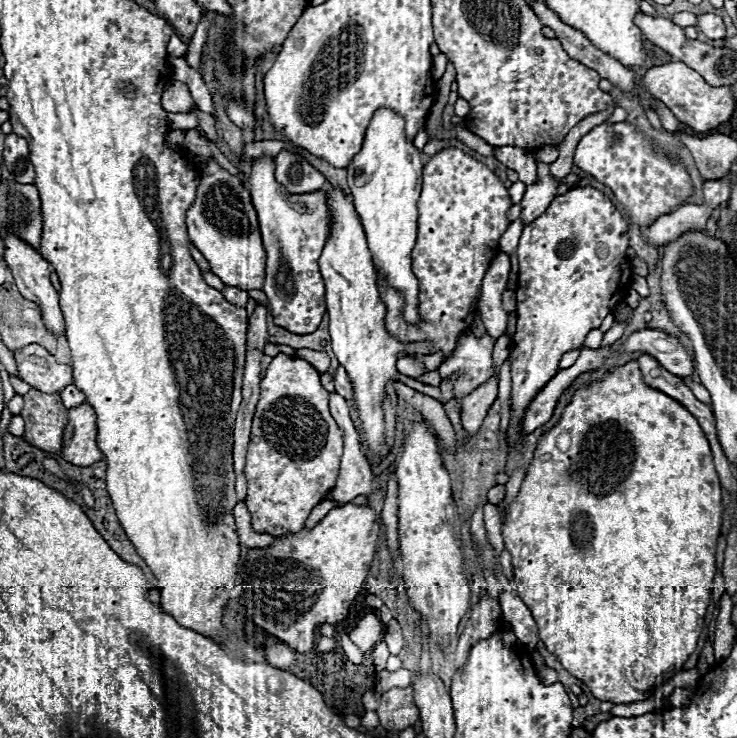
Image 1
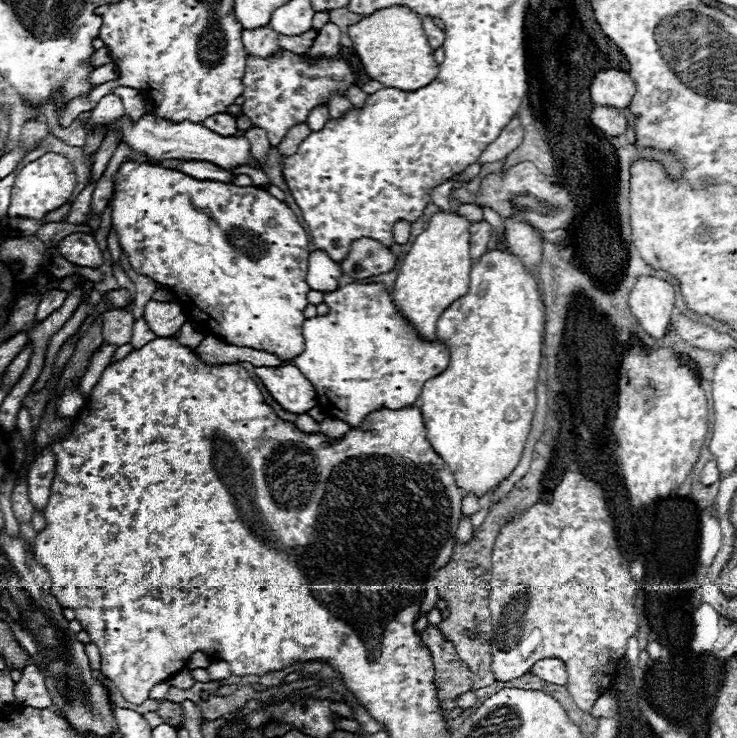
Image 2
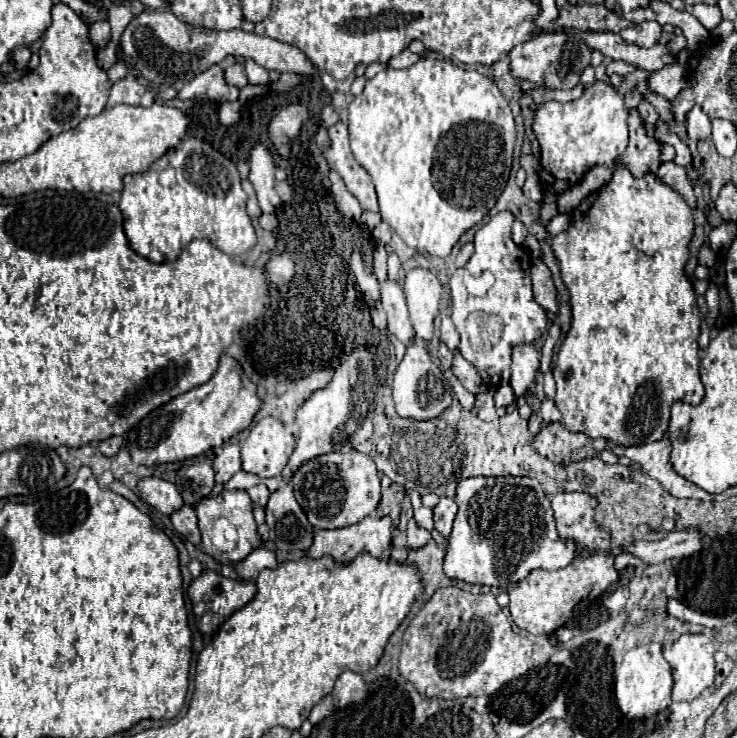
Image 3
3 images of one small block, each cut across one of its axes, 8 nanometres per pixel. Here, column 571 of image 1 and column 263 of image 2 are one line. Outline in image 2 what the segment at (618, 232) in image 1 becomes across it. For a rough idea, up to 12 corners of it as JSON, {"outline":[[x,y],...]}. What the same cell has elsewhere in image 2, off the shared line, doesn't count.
{"outline":[[114,176],[132,268],[206,334],[304,352],[308,234],[254,186]]}

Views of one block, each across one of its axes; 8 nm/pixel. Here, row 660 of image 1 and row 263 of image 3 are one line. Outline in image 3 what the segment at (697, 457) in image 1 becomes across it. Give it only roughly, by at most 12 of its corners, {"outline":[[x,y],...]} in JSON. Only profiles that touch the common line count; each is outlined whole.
{"outline":[[620,166],[552,240],[562,424],[702,402],[692,208]]}

